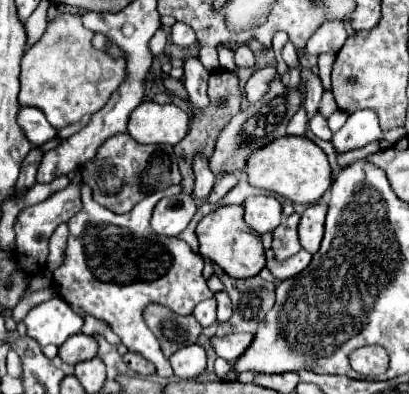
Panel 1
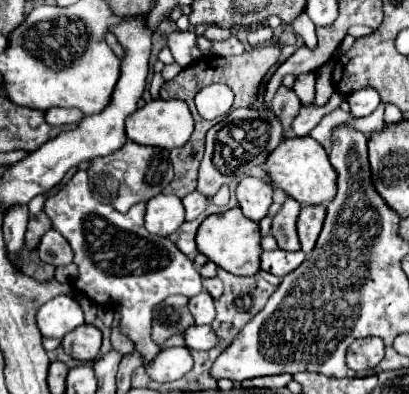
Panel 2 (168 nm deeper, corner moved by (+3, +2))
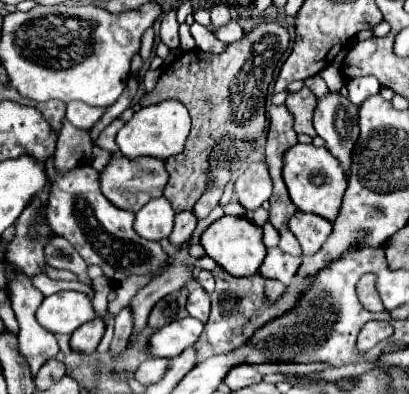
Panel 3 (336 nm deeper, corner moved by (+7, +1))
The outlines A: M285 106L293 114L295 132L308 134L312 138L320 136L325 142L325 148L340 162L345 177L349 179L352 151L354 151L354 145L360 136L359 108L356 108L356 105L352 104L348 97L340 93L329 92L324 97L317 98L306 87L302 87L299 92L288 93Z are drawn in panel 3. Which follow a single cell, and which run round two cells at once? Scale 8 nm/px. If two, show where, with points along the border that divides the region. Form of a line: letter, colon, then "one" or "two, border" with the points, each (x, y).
A: two, border (317, 98), (312, 112), (313, 128), (316, 135)

